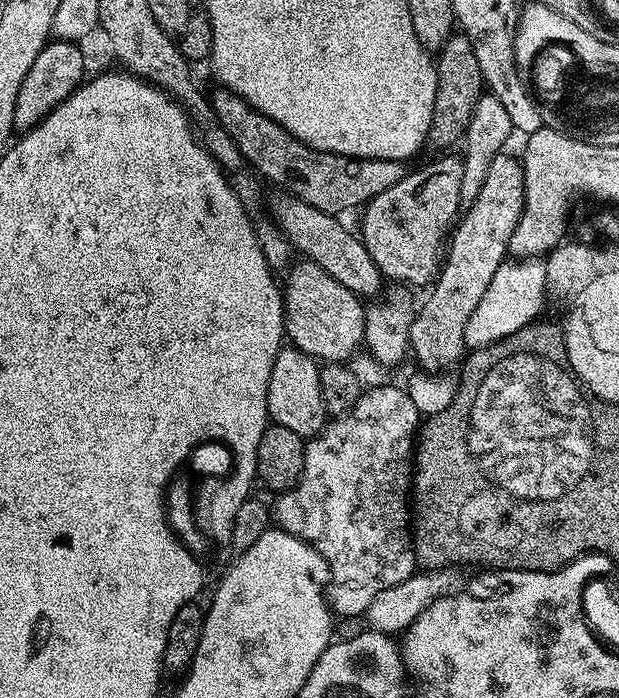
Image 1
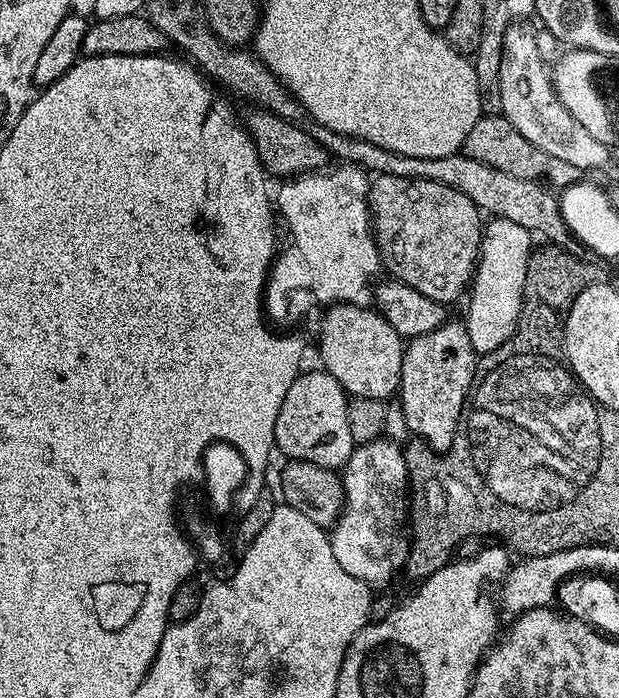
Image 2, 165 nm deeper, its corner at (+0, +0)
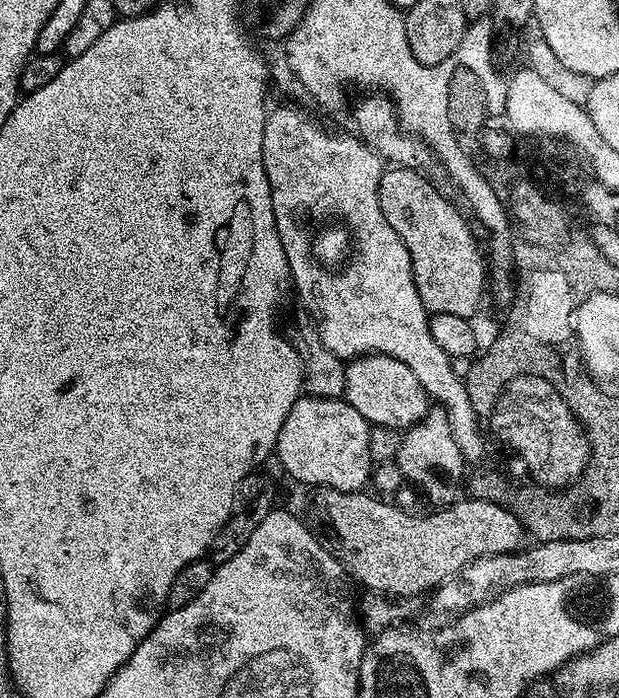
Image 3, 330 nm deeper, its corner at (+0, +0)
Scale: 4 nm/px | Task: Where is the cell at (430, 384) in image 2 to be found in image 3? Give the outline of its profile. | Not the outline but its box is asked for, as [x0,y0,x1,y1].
[394,406,466,509]

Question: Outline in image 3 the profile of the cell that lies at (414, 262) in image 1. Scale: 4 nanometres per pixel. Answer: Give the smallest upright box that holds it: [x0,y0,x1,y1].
[380,167,486,318]

